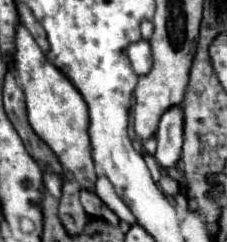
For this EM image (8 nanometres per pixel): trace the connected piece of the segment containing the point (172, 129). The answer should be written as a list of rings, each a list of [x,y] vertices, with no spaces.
[[[172,105],[160,119],[156,139],[158,149],[154,153],[156,161],[162,167],[172,167],[178,163],[182,153],[182,137],[184,137],[184,115],[180,105]]]

